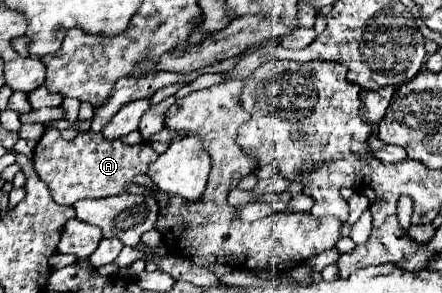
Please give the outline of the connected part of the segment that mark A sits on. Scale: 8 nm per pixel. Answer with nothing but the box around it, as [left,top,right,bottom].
[34,128,158,206]

